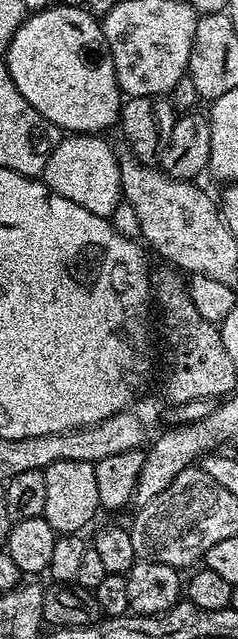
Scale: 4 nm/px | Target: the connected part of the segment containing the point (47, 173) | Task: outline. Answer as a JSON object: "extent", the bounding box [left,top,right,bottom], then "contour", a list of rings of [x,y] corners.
{"extent":[41,133,122,218],"contour":[[[91,133],[65,135],[49,155],[41,179],[50,192],[92,210],[98,216],[110,218],[116,206],[122,202],[122,170],[119,156],[104,139]]]}

